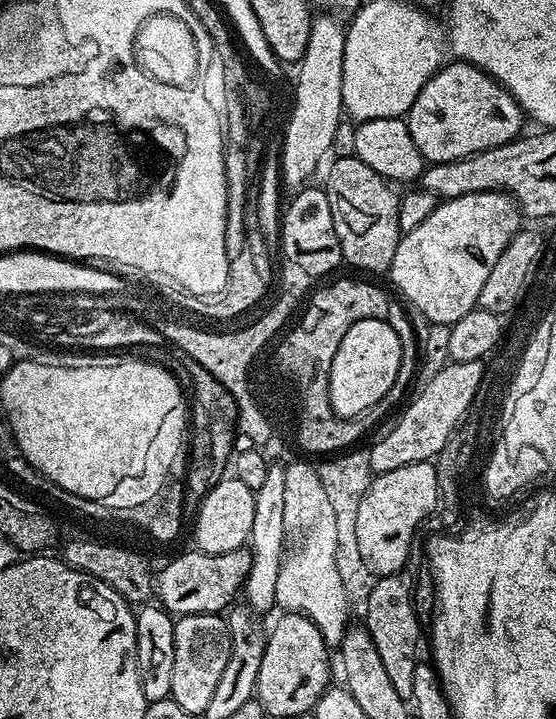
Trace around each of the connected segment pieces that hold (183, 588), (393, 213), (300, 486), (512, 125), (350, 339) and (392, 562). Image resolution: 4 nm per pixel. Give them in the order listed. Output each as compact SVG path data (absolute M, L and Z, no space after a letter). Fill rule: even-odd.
M247 547L226 554L206 554L199 550L184 552L176 556L164 569L154 576L154 592L159 603L173 617L202 614L203 612L223 613L228 603L241 591L251 569L251 554Z
M345 154L333 159L331 163L328 181L323 181L322 187L329 196L343 263L361 268L364 274L387 273L394 262L402 235L398 226L400 196L395 192L397 189L384 177L370 170L370 166L366 166L366 162L362 162L355 154Z
M289 463L285 470L285 480L286 490L283 491L285 526L292 536L300 536L300 548L304 552L287 553L278 574L276 603L284 612L301 612L306 618L310 618L310 622L318 626L325 642L329 646L336 646L350 627L348 621L350 603L334 564L338 530L335 528L333 507L330 506L315 467Z
M448 62L424 83L418 98L414 98L414 102L409 106L406 119L410 138L414 138L414 146L418 146L425 161L441 164L465 160L467 156L477 156L479 152L510 143L521 135L520 127L523 126L524 120L526 121L526 116L517 100L493 76L488 76L473 64Z
M387 319L354 322L354 326L350 326L350 330L346 330L346 338L342 338L342 346L338 346L338 354L334 354L334 362L330 366L328 405L336 411L337 417L362 417L368 408L378 403L395 385L401 358L400 339L388 324Z
M432 462L411 464L373 475L358 507L357 538L362 560L377 578L405 571L412 535L416 527L438 508L439 495L436 466Z

